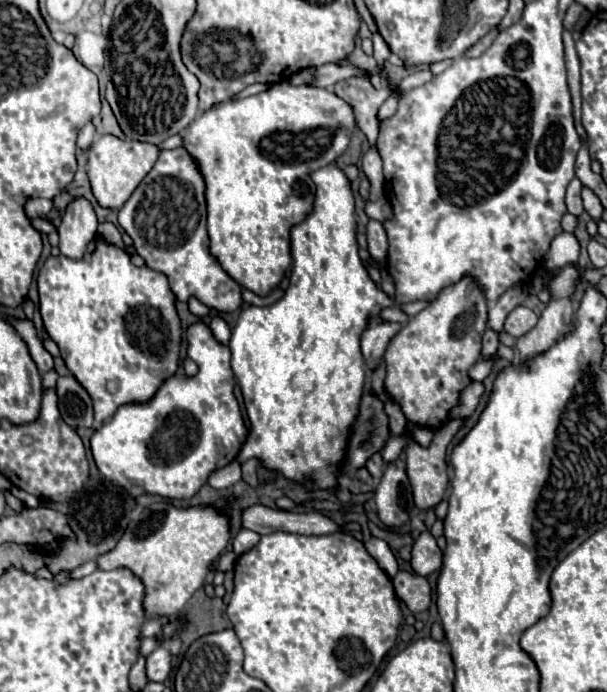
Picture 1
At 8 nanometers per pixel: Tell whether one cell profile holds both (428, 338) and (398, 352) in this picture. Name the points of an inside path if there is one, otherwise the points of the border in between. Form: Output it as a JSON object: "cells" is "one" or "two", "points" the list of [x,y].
{"cells":"one","points":[[407,351]]}

